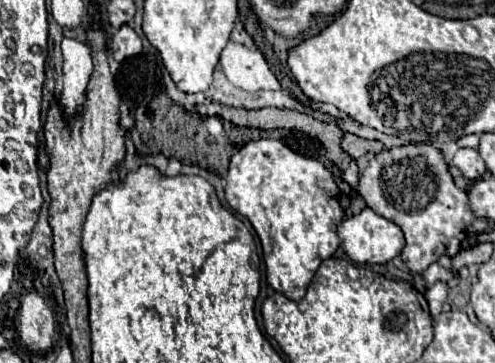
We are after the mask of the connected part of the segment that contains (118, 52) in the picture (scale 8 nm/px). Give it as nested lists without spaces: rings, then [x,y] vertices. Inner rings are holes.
[[[122,26],[114,32],[112,58],[116,62],[122,62],[124,58],[130,58],[130,56],[138,56],[140,52],[142,52],[142,40],[130,26]]]

